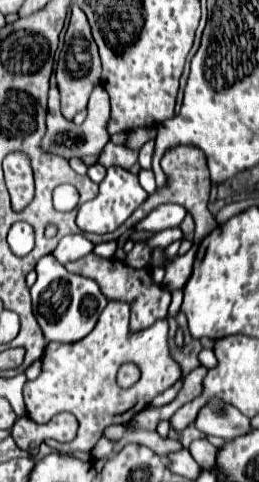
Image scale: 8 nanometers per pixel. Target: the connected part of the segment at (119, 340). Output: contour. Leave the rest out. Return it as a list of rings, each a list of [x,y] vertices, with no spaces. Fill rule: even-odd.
[[[109,302],[101,312],[97,326],[91,334],[75,344],[57,344],[57,380],[33,380],[23,388],[27,416],[45,424],[59,412],[71,412],[77,422],[77,438],[73,442],[55,442],[45,440],[53,450],[73,454],[89,452],[97,440],[103,436],[103,430],[111,424],[125,424],[125,418],[115,418],[119,414],[141,412],[157,394],[171,388],[181,378],[179,364],[169,354],[167,320],[157,320],[153,326],[131,332],[129,328],[129,304],[127,302]],[[133,362],[141,368],[141,380],[123,390],[117,386],[115,376],[121,364]]]

